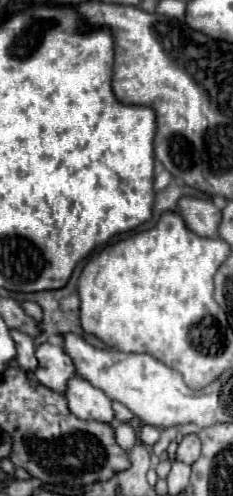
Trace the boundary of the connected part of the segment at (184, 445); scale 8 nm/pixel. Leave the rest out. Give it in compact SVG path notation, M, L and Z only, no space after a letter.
M188 434L182 438L176 450L176 460L184 464L192 464L200 454L200 438L196 434Z

